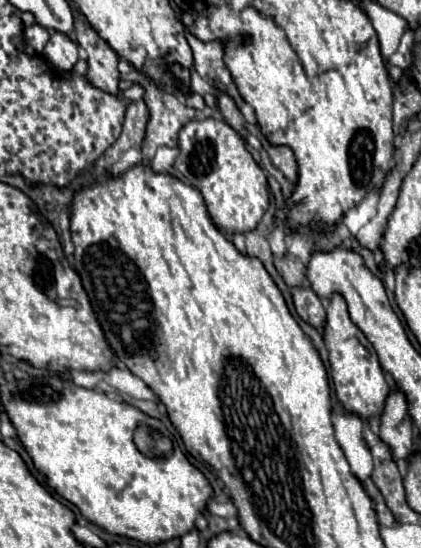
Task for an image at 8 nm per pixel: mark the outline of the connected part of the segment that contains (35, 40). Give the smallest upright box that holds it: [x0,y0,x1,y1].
[25,24,49,56]

